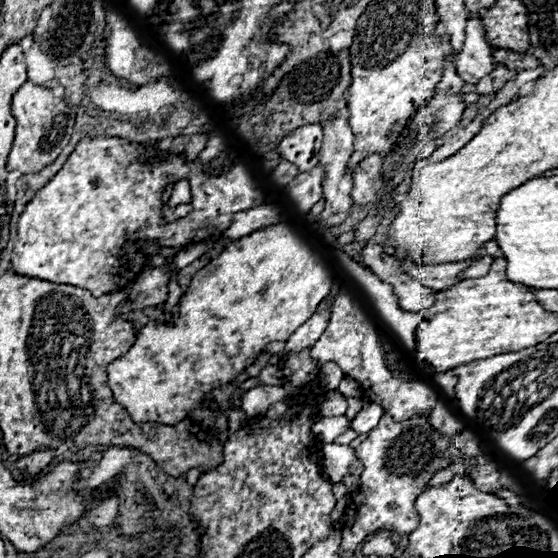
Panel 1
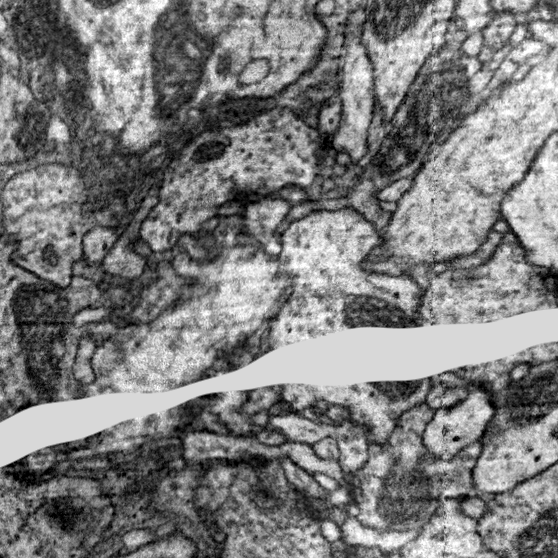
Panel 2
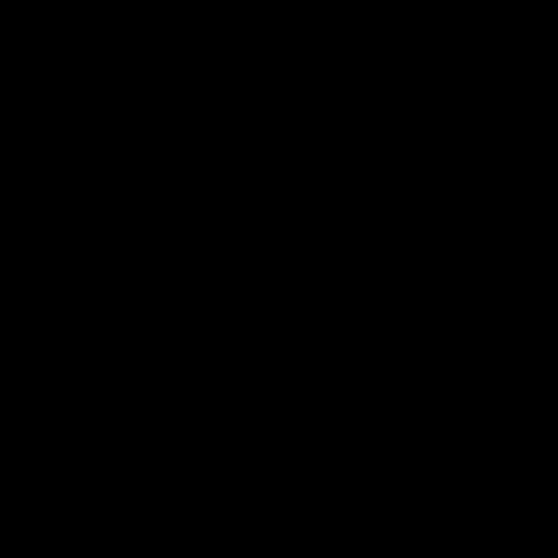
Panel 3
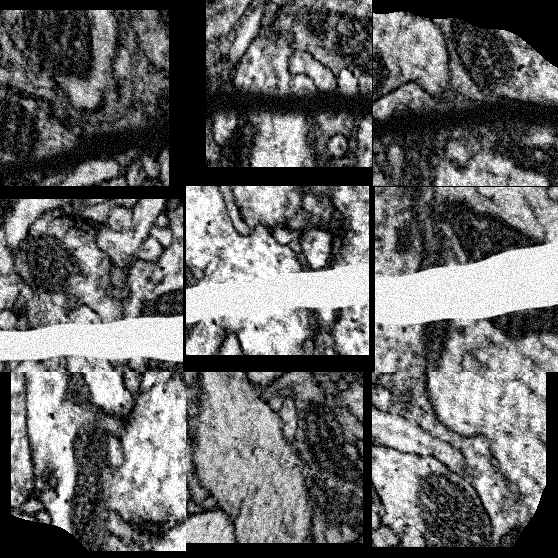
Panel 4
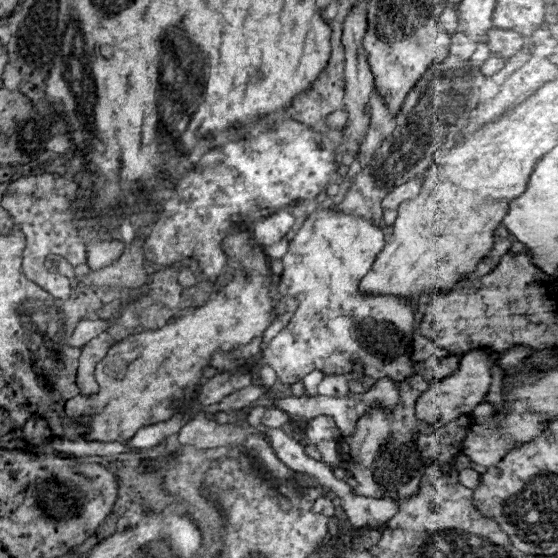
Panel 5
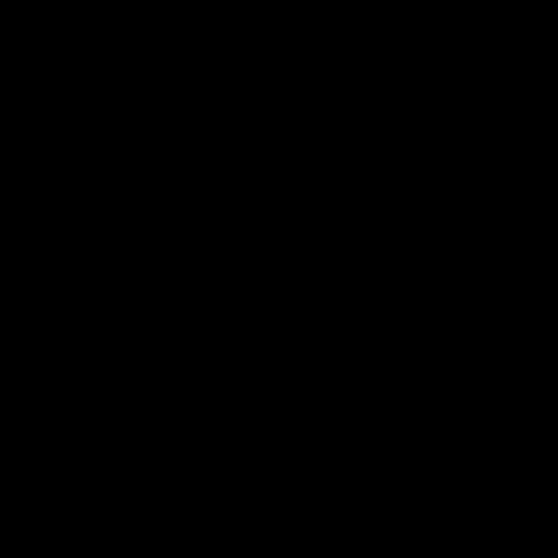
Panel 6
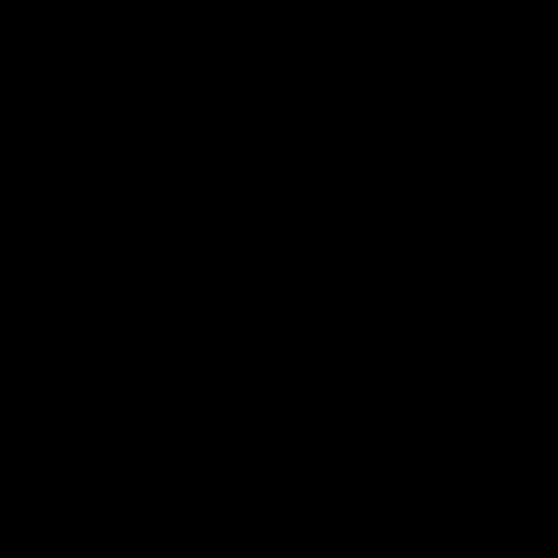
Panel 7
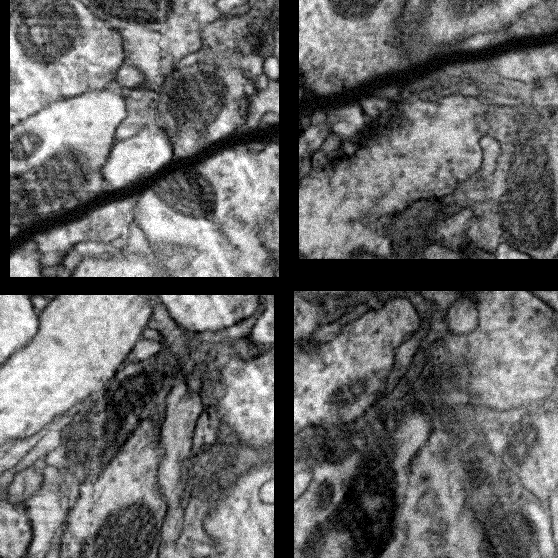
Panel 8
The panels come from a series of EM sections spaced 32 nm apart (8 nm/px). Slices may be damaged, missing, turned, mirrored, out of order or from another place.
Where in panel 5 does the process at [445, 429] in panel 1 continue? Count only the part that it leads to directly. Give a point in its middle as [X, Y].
[449, 399]

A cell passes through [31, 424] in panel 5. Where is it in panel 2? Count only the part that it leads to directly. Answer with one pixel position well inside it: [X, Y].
[42, 458]

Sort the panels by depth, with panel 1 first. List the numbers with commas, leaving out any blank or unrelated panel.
1, 8, 2, 4, 5

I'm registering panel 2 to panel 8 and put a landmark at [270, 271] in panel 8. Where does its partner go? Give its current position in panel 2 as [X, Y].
[285, 251]

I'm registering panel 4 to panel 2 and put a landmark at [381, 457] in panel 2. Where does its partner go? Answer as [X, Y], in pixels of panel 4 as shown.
[93, 262]

